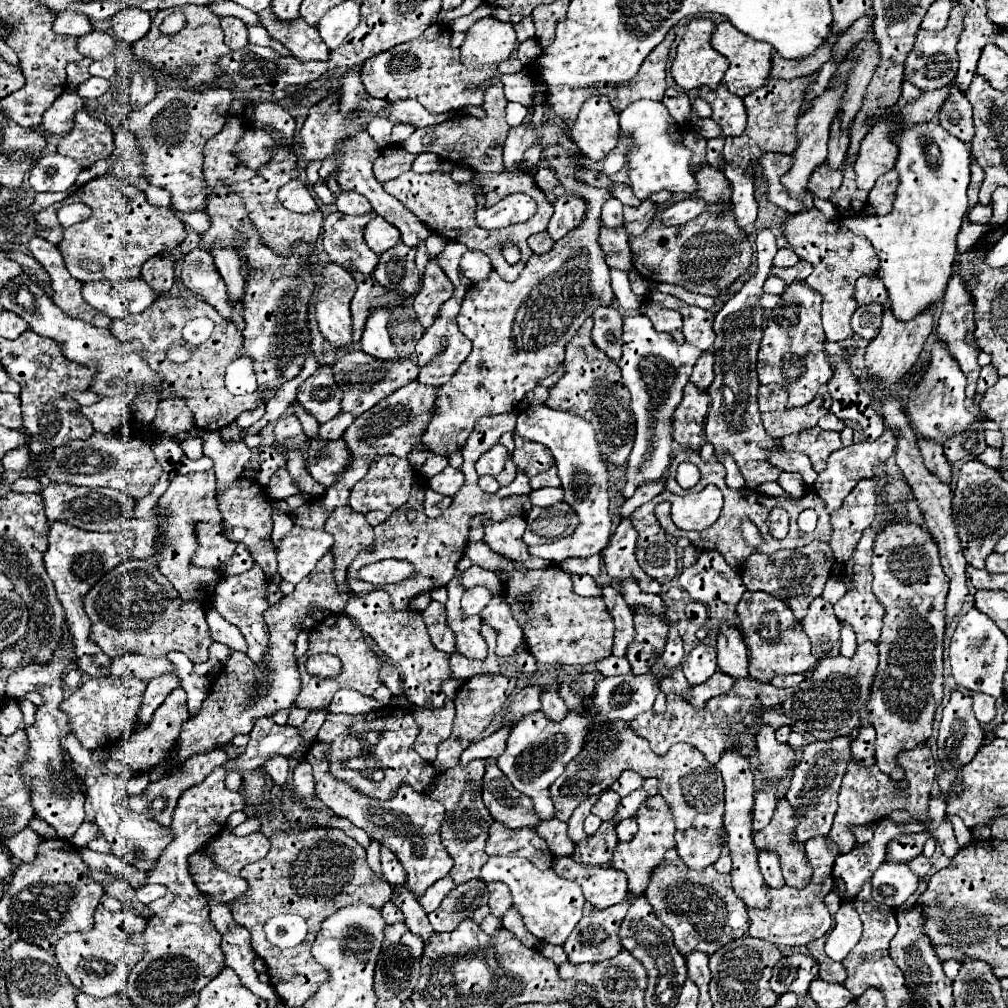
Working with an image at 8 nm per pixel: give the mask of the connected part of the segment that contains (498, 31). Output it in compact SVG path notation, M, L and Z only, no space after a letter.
M493 17L477 21L461 45L461 63L467 67L499 65L517 49L517 37L511 23L501 23Z

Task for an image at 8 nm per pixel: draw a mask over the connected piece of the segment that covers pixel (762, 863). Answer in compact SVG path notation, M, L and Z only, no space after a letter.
M761 851L759 853L759 867L763 873L763 879L769 887L779 889L785 885L783 875L781 875L781 865L779 865L779 857L771 851Z

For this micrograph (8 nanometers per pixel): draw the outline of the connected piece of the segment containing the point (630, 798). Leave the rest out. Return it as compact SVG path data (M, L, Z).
M637 789L637 791L629 793L627 797L623 797L623 799L621 799L621 805L619 805L619 811L617 811L617 815L615 815L615 817L625 819L625 817L635 815L635 813L637 813L637 809L645 803L645 799L647 799L647 797L649 797L649 795L647 795L647 793L643 793L643 789Z

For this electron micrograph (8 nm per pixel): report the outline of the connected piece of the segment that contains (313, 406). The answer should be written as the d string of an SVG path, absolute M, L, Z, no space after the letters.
M329 365L319 367L297 391L297 403L311 413L319 423L327 423L341 413L343 391L335 383L333 371Z

